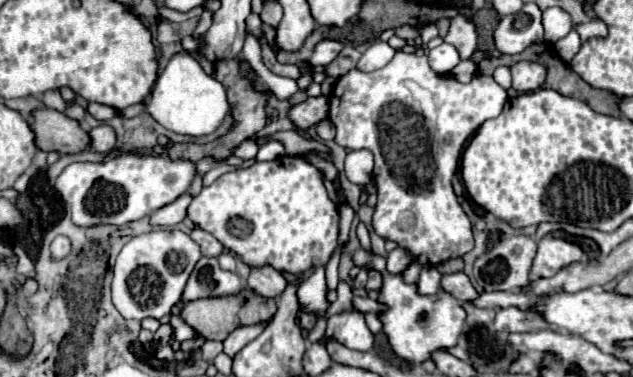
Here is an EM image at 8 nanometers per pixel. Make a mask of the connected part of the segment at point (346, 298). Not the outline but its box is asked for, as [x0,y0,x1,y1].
[318,282,352,328]

